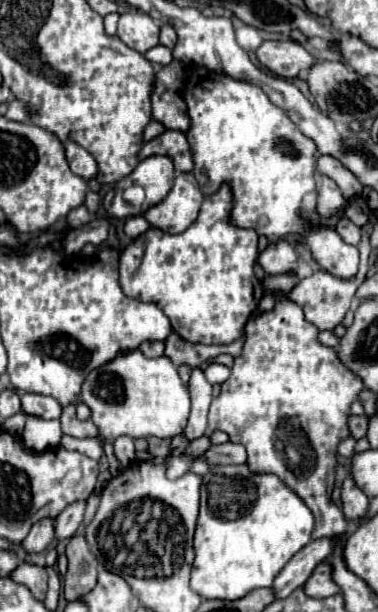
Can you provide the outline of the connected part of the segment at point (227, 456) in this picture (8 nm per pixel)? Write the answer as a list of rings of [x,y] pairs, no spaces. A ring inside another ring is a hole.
[[[227,441],[223,445],[213,445],[203,455],[203,459],[207,459],[211,465],[239,465],[239,463],[247,461],[243,445],[237,445],[231,441]]]

